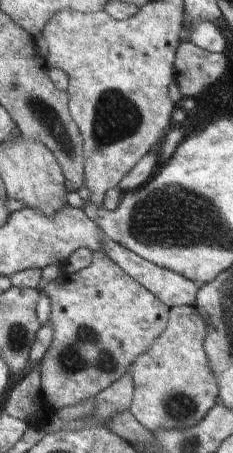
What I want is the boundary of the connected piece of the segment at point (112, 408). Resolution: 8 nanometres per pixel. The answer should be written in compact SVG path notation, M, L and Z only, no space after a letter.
M92 252L93 259L89 267L75 273L64 273L45 285L43 290L51 303L49 321L53 329L53 338L48 351L39 365L41 375L42 400L46 409L57 412L65 407L85 402L95 397L93 414L73 420L63 420L52 413L42 429L46 434L52 432L77 432L84 428L104 426L110 418L129 409L134 388L131 365L136 358L144 355L150 346L166 329L169 320L169 308L151 291L140 285L134 278L124 273L106 254Z

